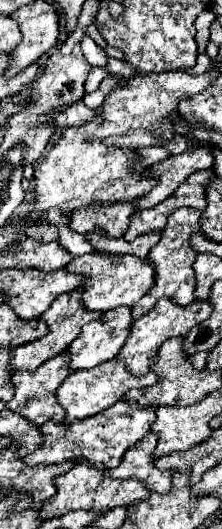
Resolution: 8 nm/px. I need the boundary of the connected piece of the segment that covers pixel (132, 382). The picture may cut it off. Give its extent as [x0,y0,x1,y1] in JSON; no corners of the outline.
[57,359,157,425]

